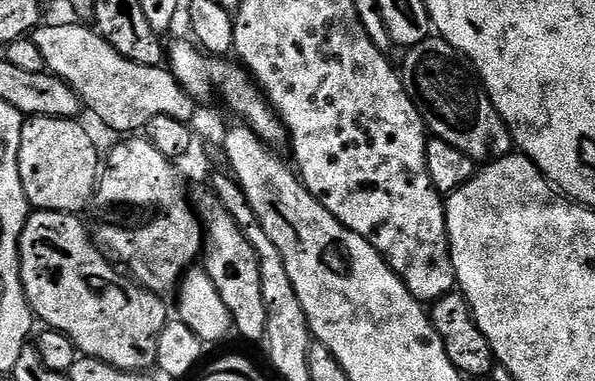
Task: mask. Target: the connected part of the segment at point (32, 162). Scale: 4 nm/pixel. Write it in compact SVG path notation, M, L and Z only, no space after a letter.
M30 117L21 133L19 144L19 180L23 180L23 192L34 211L54 210L64 214L77 214L88 207L97 189L99 158L93 138L80 126L80 121L72 118Z

